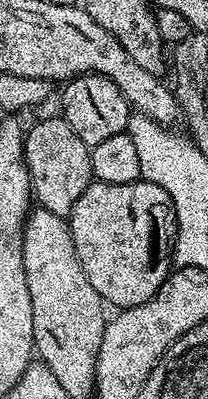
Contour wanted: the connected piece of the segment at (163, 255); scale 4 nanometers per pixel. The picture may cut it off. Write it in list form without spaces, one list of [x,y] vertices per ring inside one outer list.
[[[142,180],[129,184],[92,181],[91,186],[81,192],[81,200],[73,204],[69,225],[77,256],[81,260],[81,268],[85,268],[85,276],[89,276],[89,284],[97,288],[104,303],[111,305],[112,302],[115,308],[145,304],[145,300],[149,300],[158,292],[173,269],[177,232],[175,209],[169,192],[165,192],[165,188],[157,184]]]

